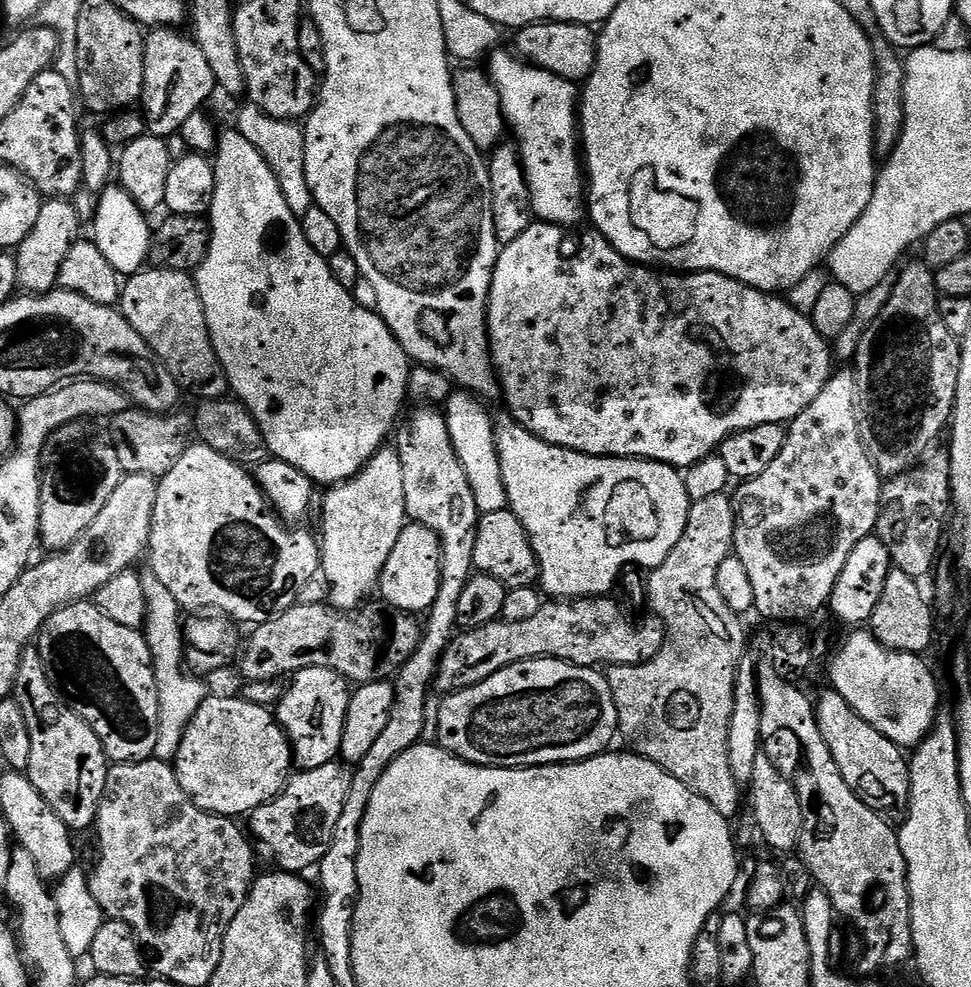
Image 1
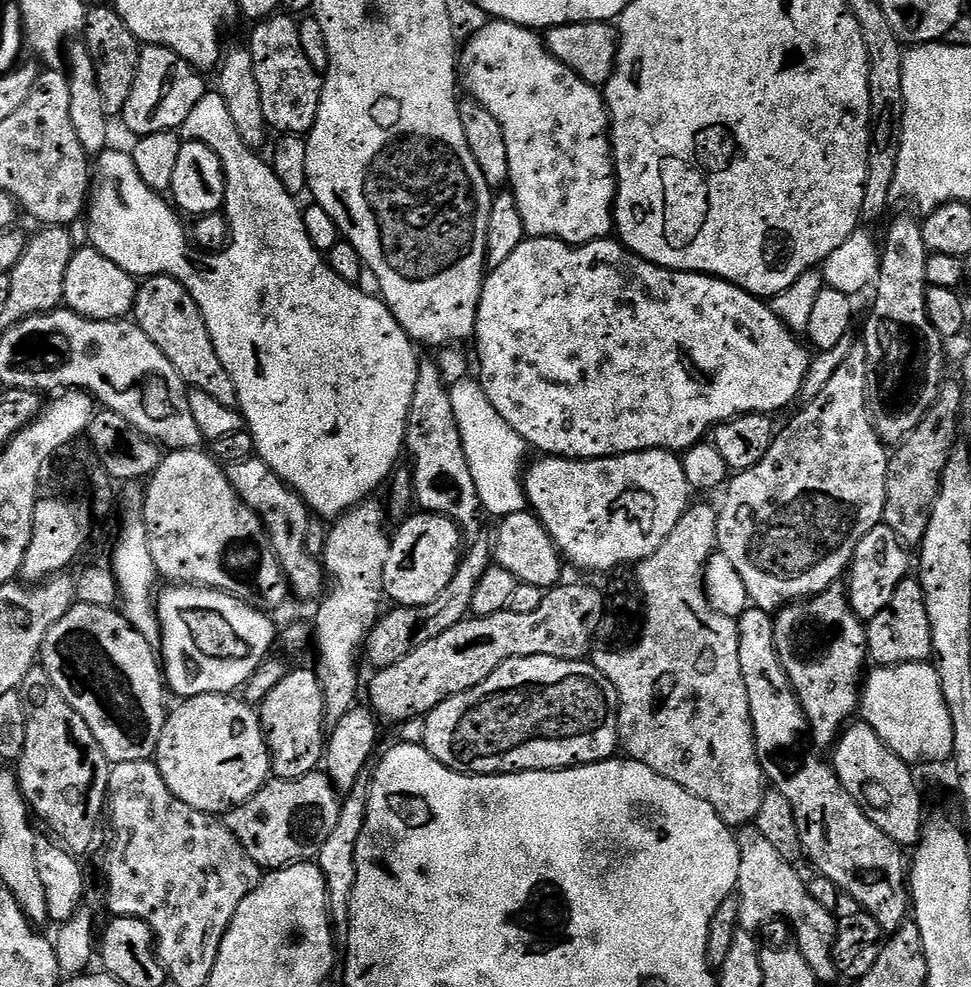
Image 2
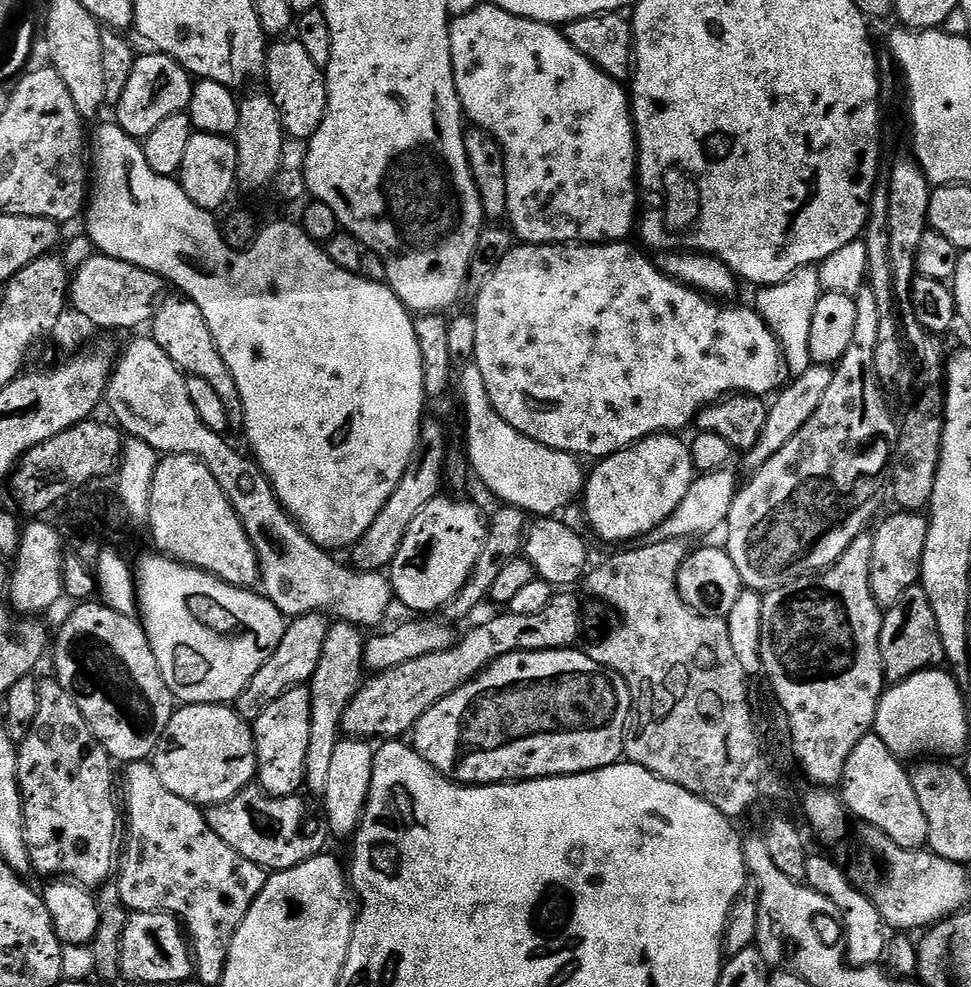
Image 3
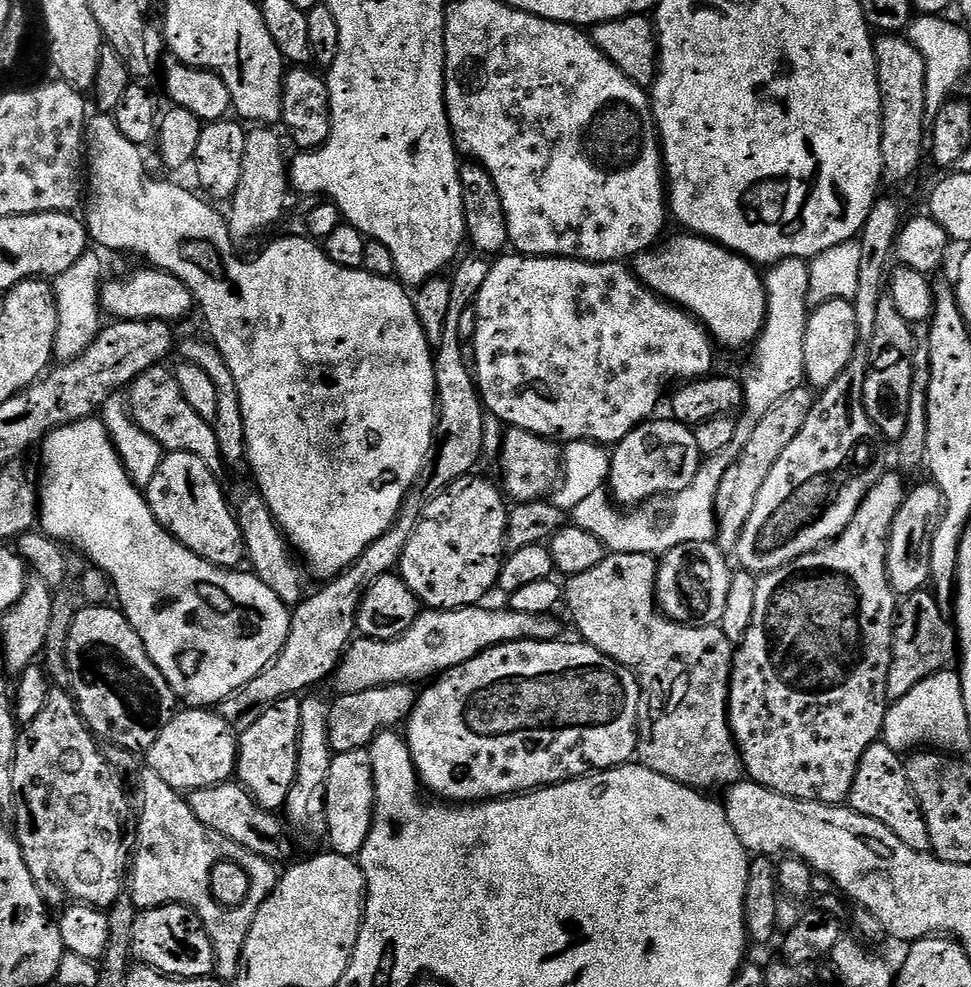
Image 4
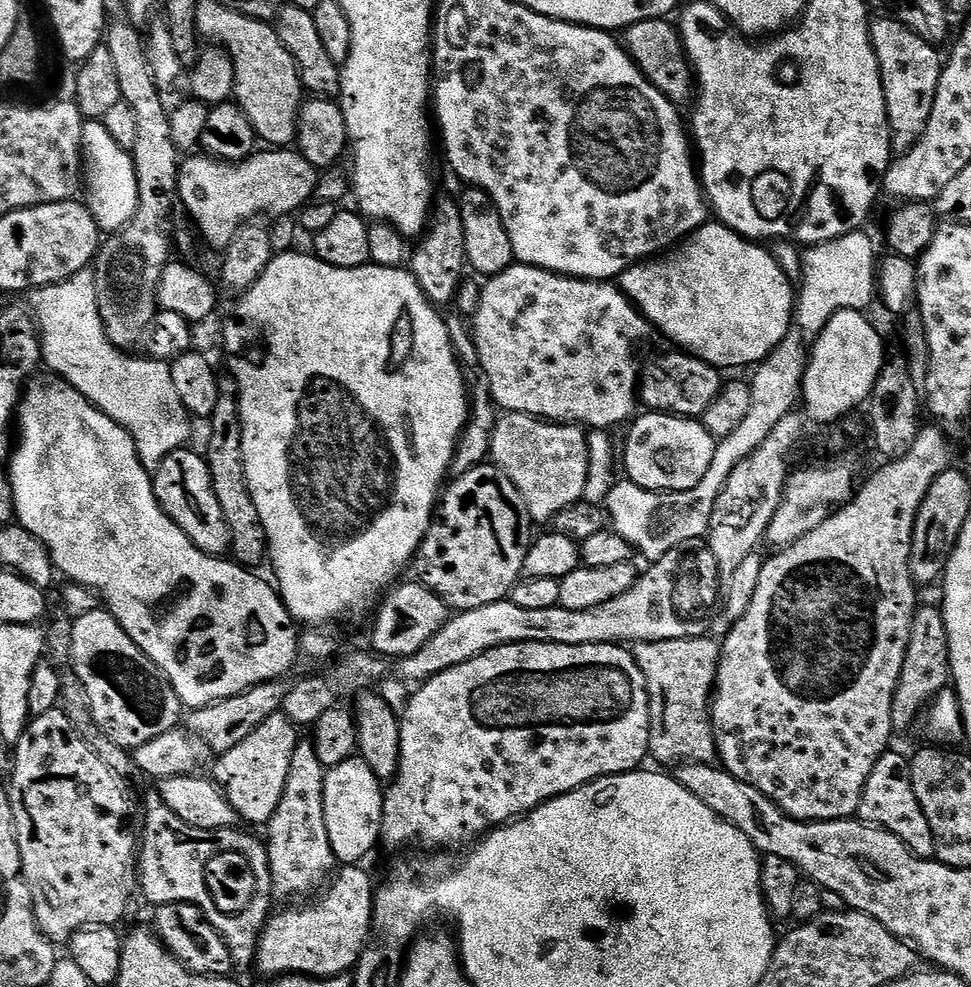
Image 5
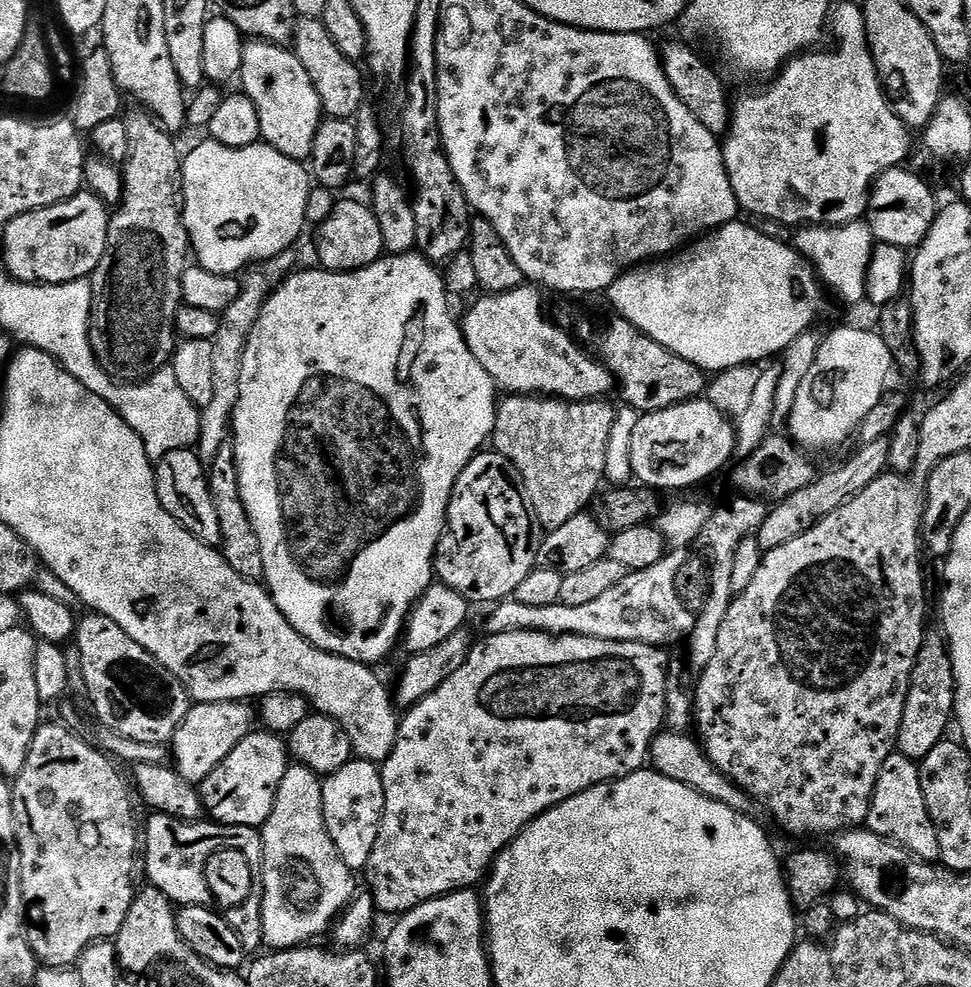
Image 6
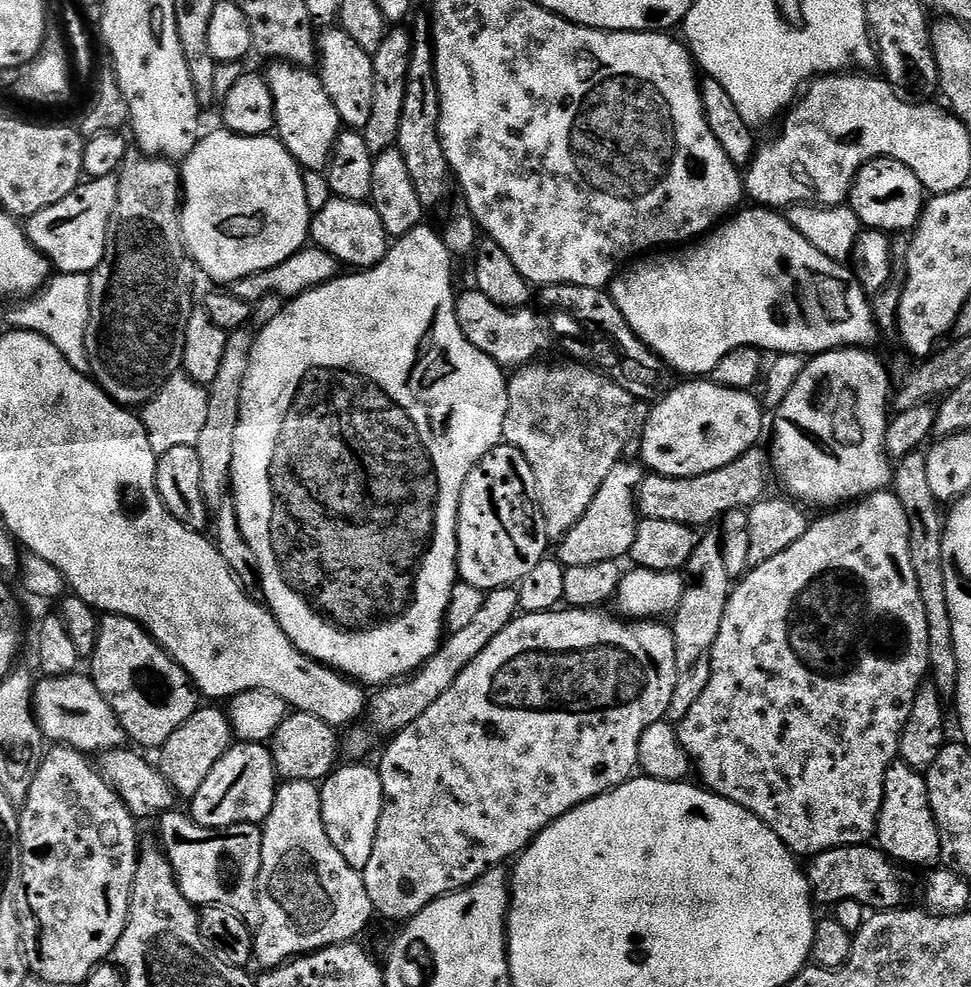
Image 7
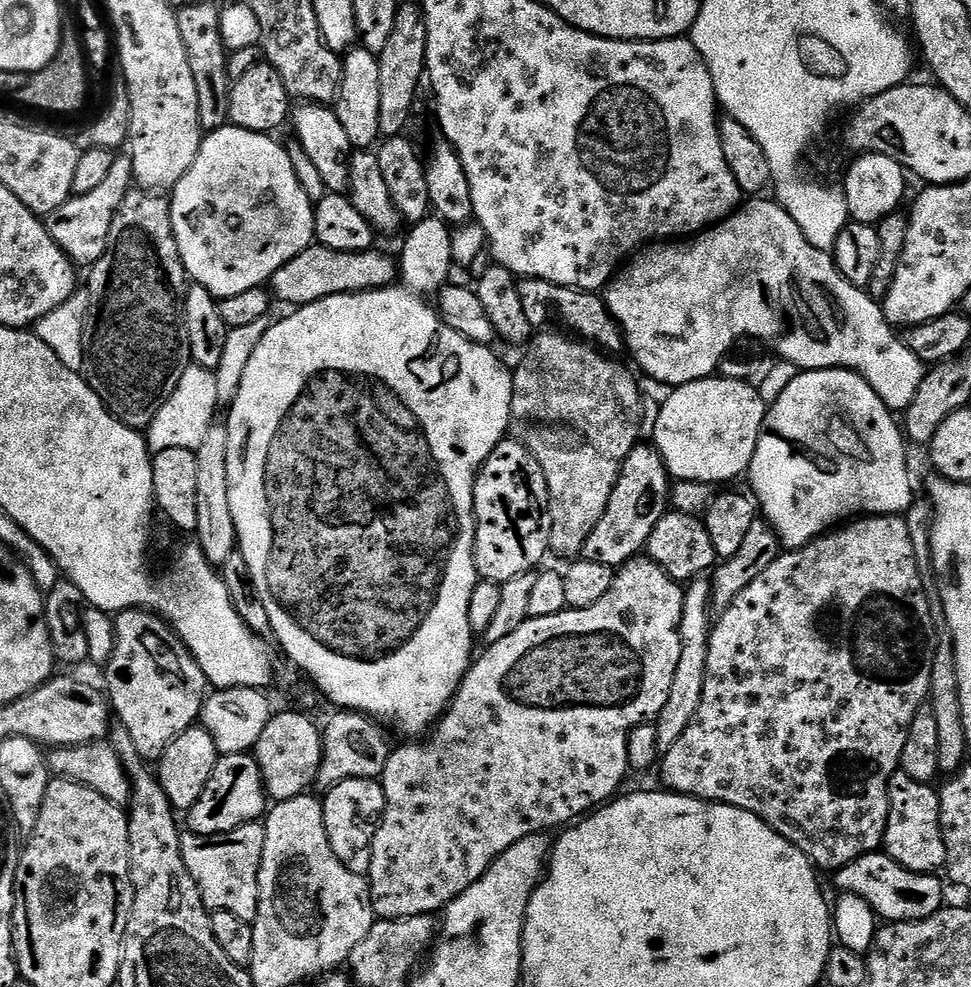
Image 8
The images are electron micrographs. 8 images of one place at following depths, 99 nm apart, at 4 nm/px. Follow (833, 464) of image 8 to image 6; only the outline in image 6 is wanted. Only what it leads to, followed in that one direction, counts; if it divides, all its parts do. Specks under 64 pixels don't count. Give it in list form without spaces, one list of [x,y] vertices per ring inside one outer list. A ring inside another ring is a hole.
[[[836,328],[820,341],[818,358],[806,374],[802,386],[798,386],[798,398],[794,398],[794,410],[786,428],[793,440],[809,453],[824,452],[836,448],[854,433],[878,406],[889,387],[888,375],[893,375],[894,365],[890,349],[882,342],[879,331],[867,332],[864,328]]]

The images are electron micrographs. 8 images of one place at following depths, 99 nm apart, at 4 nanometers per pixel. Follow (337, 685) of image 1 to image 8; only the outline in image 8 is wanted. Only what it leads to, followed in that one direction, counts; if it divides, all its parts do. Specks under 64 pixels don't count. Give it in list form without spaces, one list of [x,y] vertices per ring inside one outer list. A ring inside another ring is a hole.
[[[243,752],[221,756],[214,766],[214,774],[210,774],[210,782],[206,782],[206,790],[202,790],[202,798],[198,798],[186,814],[186,828],[195,836],[226,834],[243,824],[257,823],[265,815],[269,804],[255,755]]]

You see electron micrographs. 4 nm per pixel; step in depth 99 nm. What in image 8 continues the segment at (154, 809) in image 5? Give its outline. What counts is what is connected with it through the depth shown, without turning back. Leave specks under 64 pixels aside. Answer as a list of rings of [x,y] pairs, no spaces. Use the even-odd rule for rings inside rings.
[[[260,822],[243,824],[217,836],[195,836],[190,831],[181,835],[182,862],[186,862],[186,870],[190,870],[190,878],[194,878],[205,908],[212,912],[238,914],[238,918],[255,921],[260,901],[258,874],[265,842],[264,825]]]

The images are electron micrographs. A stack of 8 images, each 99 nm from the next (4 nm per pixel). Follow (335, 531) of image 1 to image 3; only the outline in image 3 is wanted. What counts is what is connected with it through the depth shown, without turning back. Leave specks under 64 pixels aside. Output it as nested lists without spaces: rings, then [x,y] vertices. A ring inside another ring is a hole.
[[[336,622],[329,627],[322,646],[321,658],[317,669],[307,685],[310,696],[310,748],[306,750],[306,764],[304,779],[310,789],[323,790],[326,786],[326,777],[330,775],[330,761],[334,755],[334,746],[342,738],[340,722],[346,706],[360,689],[362,677],[365,675],[364,641],[361,629],[354,624]]]

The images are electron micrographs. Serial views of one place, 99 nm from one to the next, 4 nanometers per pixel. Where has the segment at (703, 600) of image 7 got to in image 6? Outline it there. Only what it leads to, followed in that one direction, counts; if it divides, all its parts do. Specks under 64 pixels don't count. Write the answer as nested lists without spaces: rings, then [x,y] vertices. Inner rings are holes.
[[[745,496],[735,497],[729,504],[724,504],[720,509],[709,511],[706,526],[702,526],[698,541],[699,551],[706,565],[706,595],[704,604],[700,607],[698,618],[694,622],[694,630],[686,638],[688,644],[688,664],[696,674],[710,666],[710,658],[714,658],[714,650],[718,650],[718,629],[726,618],[726,610],[732,605],[732,583],[730,574],[734,574],[734,550],[738,550],[740,543],[753,535],[757,528],[762,526],[766,518],[769,505],[763,499]]]

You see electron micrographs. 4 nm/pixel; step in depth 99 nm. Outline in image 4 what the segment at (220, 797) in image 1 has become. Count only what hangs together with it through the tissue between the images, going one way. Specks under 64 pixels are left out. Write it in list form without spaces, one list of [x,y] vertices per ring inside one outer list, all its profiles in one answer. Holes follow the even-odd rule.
[[[192,706],[177,711],[166,730],[158,734],[154,746],[147,750],[146,764],[154,770],[154,774],[158,774],[158,778],[162,778],[162,782],[181,794],[187,794],[206,786],[229,783],[236,771],[237,747],[237,733],[219,714]]]

